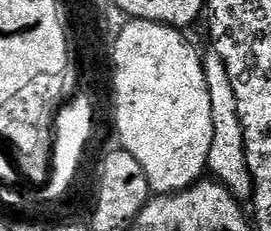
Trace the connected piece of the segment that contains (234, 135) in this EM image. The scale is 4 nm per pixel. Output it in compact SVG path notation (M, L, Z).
M214 49L203 54L202 63L207 89L210 91L211 118L214 122L214 140L210 145L207 170L215 180L226 186L236 200L251 200L255 189L252 176L249 173L249 165L246 163L244 132L242 131L241 120L238 119L234 87L230 84L226 65L222 63L221 56Z

